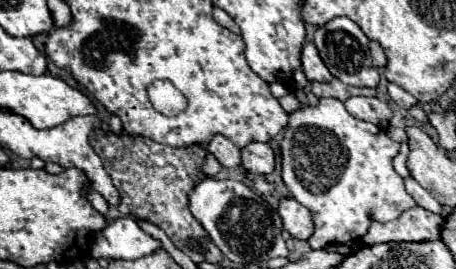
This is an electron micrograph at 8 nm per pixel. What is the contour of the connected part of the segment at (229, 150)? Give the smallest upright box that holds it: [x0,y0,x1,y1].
[207,135,241,167]

